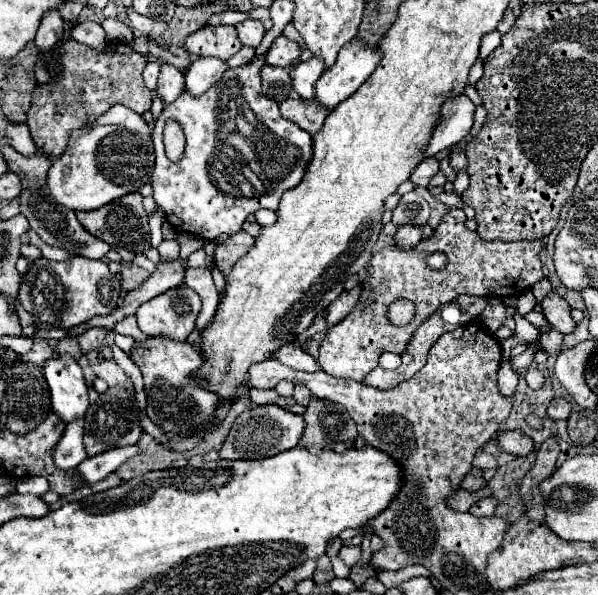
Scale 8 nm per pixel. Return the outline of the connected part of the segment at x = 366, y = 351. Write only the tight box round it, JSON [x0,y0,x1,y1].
[318,209,544,381]

